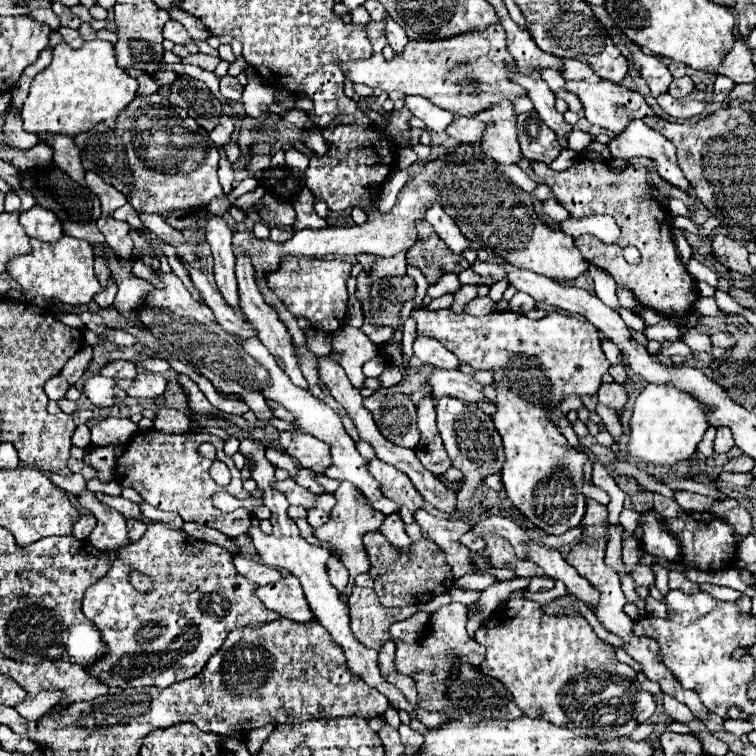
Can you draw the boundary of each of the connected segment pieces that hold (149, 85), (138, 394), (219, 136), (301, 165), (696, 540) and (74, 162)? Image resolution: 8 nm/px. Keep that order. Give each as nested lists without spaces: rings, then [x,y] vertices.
[[[129,68],[129,70],[125,70],[129,76],[133,76],[137,82],[139,82],[139,90],[137,90],[137,94],[153,94],[153,92],[157,92],[159,88],[157,88],[157,84],[151,80],[151,76],[147,76],[147,72],[139,72],[137,68]]]
[[[139,372],[133,380],[115,380],[121,390],[125,390],[133,398],[157,398],[165,392],[167,380],[159,374]]]
[[[221,112],[221,118],[219,118],[215,130],[211,132],[211,140],[215,142],[217,148],[221,148],[225,142],[229,142],[231,132],[233,132],[233,118],[227,116],[225,112]]]
[[[295,148],[285,151],[286,166],[294,171],[304,173],[309,165],[309,158]]]
[[[683,512],[677,518],[663,518],[663,528],[667,528],[667,532],[671,532],[681,546],[681,556],[673,562],[675,568],[669,568],[669,588],[695,594],[699,592],[699,584],[687,578],[687,568],[695,568],[699,572],[719,572],[737,564],[737,534],[731,524],[713,516],[713,512]]]
[[[39,134],[39,140],[43,140],[45,144],[49,144],[53,148],[53,162],[57,168],[63,168],[63,172],[67,172],[75,182],[85,186],[85,170],[81,166],[81,158],[79,158],[79,150],[73,144],[71,136],[63,136],[63,134]]]

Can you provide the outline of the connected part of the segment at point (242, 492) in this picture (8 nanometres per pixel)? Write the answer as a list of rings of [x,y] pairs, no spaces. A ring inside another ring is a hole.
[[[139,430],[133,440],[125,446],[125,452],[117,458],[115,466],[115,482],[121,486],[131,486],[135,492],[141,494],[141,498],[165,512],[177,512],[183,520],[187,522],[197,522],[205,524],[209,528],[215,528],[231,538],[239,534],[247,534],[251,528],[251,512],[247,508],[237,508],[233,512],[221,512],[219,508],[213,506],[211,496],[221,490],[229,490],[229,494],[237,494],[237,498],[249,498],[251,494],[243,488],[243,478],[241,470],[235,466],[233,458],[223,452],[223,440],[211,434],[163,434],[159,430]],[[203,442],[211,442],[217,450],[217,460],[225,462],[227,468],[231,470],[231,484],[229,486],[219,486],[211,476],[209,476],[209,466],[211,460],[203,458],[197,454],[197,446]]]

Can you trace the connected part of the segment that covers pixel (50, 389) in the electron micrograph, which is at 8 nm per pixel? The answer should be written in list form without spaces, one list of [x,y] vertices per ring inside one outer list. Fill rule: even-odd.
[[[59,374],[59,376],[53,376],[53,378],[45,384],[45,394],[49,396],[49,400],[59,400],[59,398],[65,396],[67,388],[69,388],[67,380],[63,380],[63,376]]]

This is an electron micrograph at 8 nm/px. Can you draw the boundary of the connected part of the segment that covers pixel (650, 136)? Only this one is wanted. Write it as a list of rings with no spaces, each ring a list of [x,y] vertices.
[[[633,120],[631,124],[627,124],[627,128],[623,132],[619,132],[615,138],[609,140],[607,148],[611,150],[613,160],[625,162],[635,156],[645,156],[645,158],[655,160],[657,172],[663,180],[667,180],[669,184],[675,184],[675,186],[687,190],[691,196],[695,196],[693,188],[685,180],[685,176],[677,164],[675,146],[663,134],[655,132],[653,128],[647,128],[647,124],[643,124],[643,120]]]

